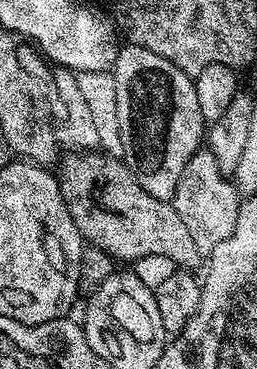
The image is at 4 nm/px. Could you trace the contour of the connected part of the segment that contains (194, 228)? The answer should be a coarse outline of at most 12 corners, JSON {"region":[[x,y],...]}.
{"region":[[212,155],[190,157],[170,200],[204,257],[241,200]]}

